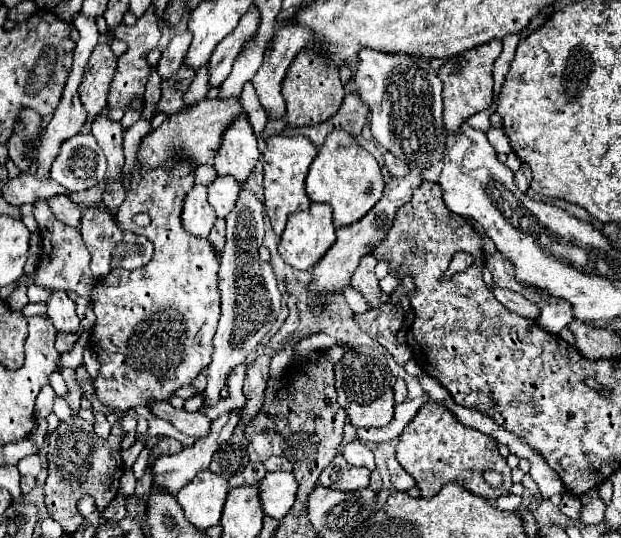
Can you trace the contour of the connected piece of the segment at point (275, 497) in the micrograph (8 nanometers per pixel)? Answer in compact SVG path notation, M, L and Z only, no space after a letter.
M269 472L259 482L263 512L275 520L285 518L285 514L293 508L297 486L299 484L291 472Z

